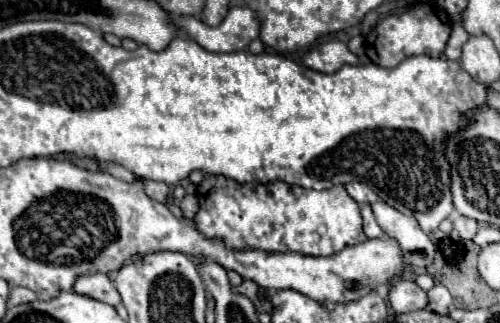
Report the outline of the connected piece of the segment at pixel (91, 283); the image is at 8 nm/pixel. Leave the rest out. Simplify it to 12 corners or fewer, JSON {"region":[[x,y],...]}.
{"region":[[106,274],[80,276],[76,294],[120,304],[120,294]]}

